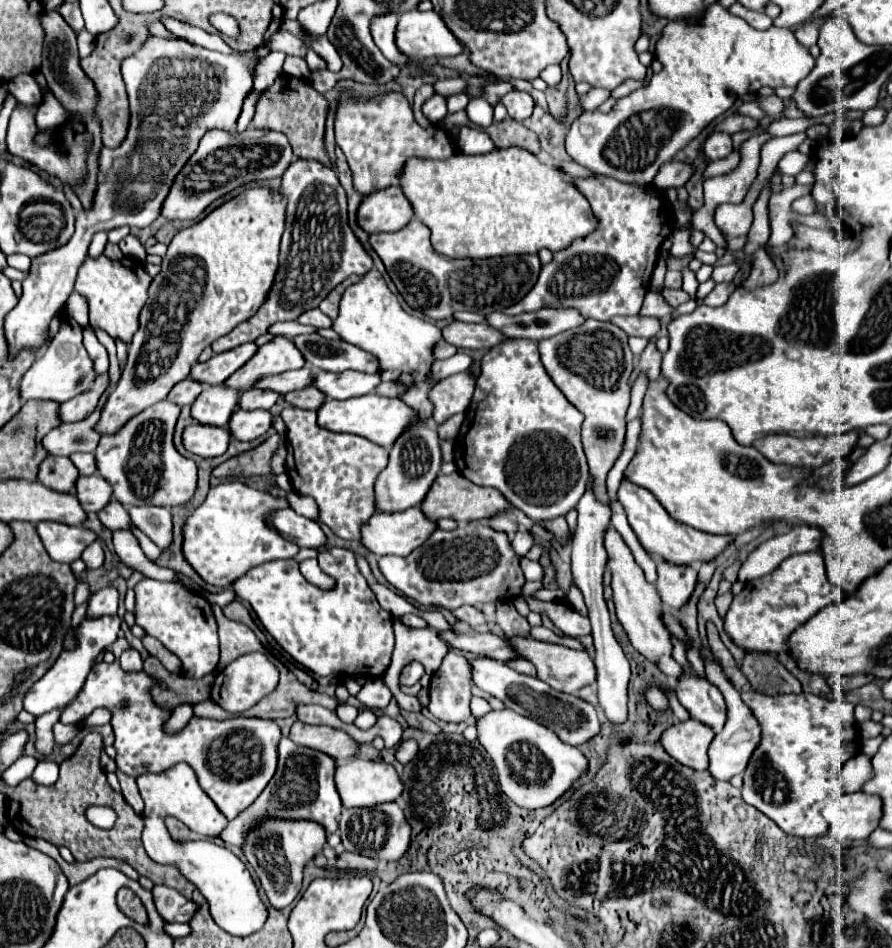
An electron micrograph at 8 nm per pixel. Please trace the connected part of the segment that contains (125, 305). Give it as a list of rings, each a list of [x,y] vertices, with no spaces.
[[[104,255],[96,259],[86,259],[78,271],[76,291],[84,295],[90,309],[90,325],[106,331],[112,339],[122,339],[124,343],[132,341],[132,335],[140,327],[140,311],[148,299],[148,287],[152,277],[144,271],[144,265],[136,259],[124,257],[122,261],[112,261]]]

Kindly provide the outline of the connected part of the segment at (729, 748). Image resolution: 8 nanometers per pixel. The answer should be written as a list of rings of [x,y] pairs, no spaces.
[[[706,665],[706,677],[722,691],[722,695],[726,699],[726,707],[728,707],[728,721],[724,725],[724,731],[714,737],[714,741],[710,743],[710,749],[708,749],[708,757],[710,757],[708,771],[714,779],[728,781],[746,769],[748,759],[760,741],[760,727],[758,727],[758,721],[754,719],[752,711],[742,703],[740,693],[730,683],[726,683],[724,675],[720,673],[720,669],[716,665]]]

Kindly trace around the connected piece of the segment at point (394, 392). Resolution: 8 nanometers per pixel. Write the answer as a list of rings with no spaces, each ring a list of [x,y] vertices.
[[[382,382],[376,387],[376,392],[385,397],[399,397],[405,390],[400,383],[392,382]]]

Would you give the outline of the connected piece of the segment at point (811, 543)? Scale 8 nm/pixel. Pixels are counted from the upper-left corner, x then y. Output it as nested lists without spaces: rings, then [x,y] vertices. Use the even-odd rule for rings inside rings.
[[[794,525],[788,533],[776,535],[772,539],[764,541],[756,551],[752,551],[738,573],[738,581],[748,583],[754,579],[760,579],[760,577],[772,573],[784,559],[788,559],[792,555],[818,551],[820,541],[822,541],[820,527]]]

